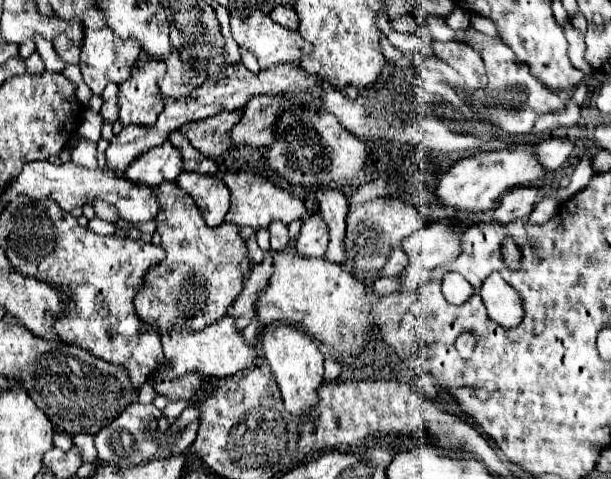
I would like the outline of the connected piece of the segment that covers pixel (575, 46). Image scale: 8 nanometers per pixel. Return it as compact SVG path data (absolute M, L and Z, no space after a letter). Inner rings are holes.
M566 25L566 27L564 27L564 33L566 33L566 39L568 39L568 43L570 43L570 47L568 47L570 61L576 63L576 67L578 67L580 71L584 71L586 75L590 75L590 63L586 63L586 59L584 59L586 43L582 41L582 35L580 35L578 31L574 31L572 25Z

